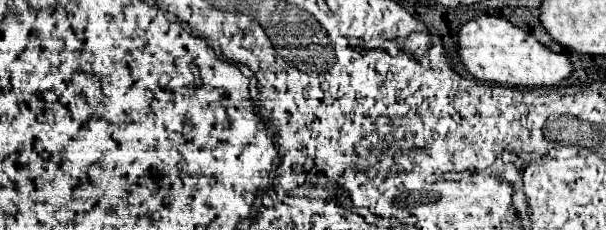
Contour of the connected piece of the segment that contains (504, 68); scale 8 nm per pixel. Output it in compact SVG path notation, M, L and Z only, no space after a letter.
M477 17L465 21L457 31L457 53L467 73L485 83L507 87L553 87L567 79L573 71L563 53L553 53L541 45L533 35L523 33L513 23L501 17Z

